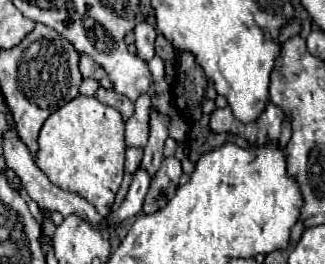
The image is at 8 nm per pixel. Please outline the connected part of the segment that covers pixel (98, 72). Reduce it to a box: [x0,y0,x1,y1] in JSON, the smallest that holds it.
[80,55,112,89]

